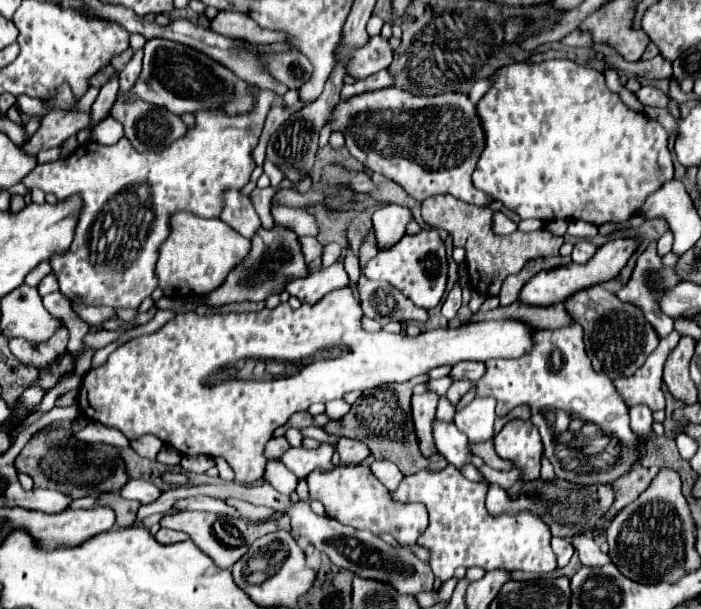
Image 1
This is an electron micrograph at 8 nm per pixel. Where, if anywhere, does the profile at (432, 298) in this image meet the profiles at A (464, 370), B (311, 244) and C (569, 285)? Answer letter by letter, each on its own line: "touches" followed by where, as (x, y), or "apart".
A: apart
B: apart
C: apart

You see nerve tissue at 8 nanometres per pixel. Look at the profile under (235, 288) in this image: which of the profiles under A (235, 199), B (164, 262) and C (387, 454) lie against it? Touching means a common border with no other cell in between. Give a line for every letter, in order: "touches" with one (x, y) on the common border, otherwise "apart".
A: touches (254, 232)
B: touches (230, 270)
C: apart

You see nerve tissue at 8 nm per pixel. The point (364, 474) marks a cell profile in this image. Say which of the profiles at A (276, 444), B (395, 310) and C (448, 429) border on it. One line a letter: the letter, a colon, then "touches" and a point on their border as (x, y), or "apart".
A: apart
B: apart
C: apart

